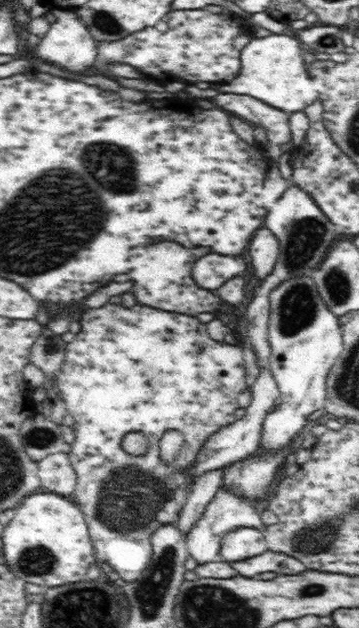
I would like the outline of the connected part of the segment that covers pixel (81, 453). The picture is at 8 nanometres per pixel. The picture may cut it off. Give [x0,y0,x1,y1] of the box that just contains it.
[54,303,247,582]

